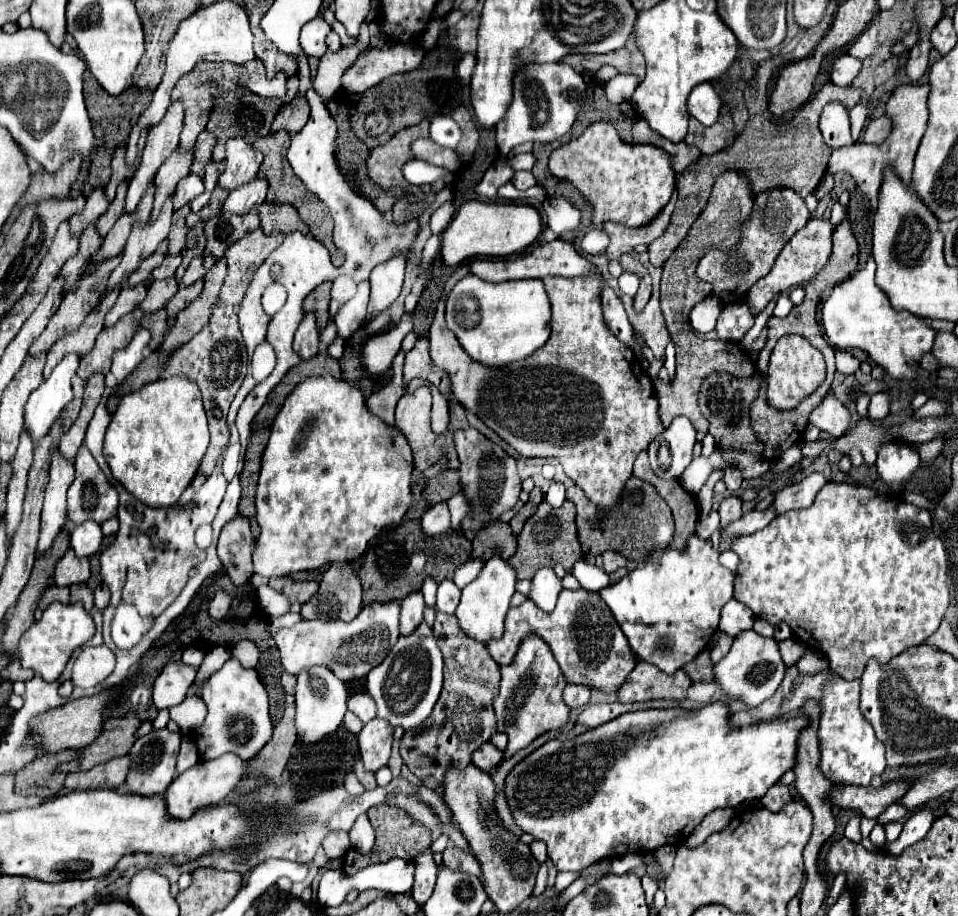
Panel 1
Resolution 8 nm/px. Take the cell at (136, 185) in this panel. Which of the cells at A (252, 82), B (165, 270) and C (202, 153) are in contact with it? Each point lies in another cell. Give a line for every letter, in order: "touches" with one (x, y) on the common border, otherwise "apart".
A: touches (183, 120)
B: apart
C: apart

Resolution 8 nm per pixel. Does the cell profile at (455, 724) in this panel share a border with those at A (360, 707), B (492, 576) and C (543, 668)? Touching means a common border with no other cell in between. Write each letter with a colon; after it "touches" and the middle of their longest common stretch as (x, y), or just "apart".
A: apart
B: touches (464, 631)
C: touches (496, 696)

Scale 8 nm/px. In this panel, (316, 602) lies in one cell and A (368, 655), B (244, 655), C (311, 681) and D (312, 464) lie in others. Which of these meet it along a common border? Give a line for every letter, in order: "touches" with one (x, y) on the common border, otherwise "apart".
A: touches (334, 620)
B: apart
C: apart
D: touches (341, 562)

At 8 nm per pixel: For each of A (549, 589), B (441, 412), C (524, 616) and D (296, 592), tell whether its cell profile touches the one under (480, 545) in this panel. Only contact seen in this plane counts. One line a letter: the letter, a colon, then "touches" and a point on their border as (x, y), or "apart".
A: apart
B: apart
C: apart
D: apart

